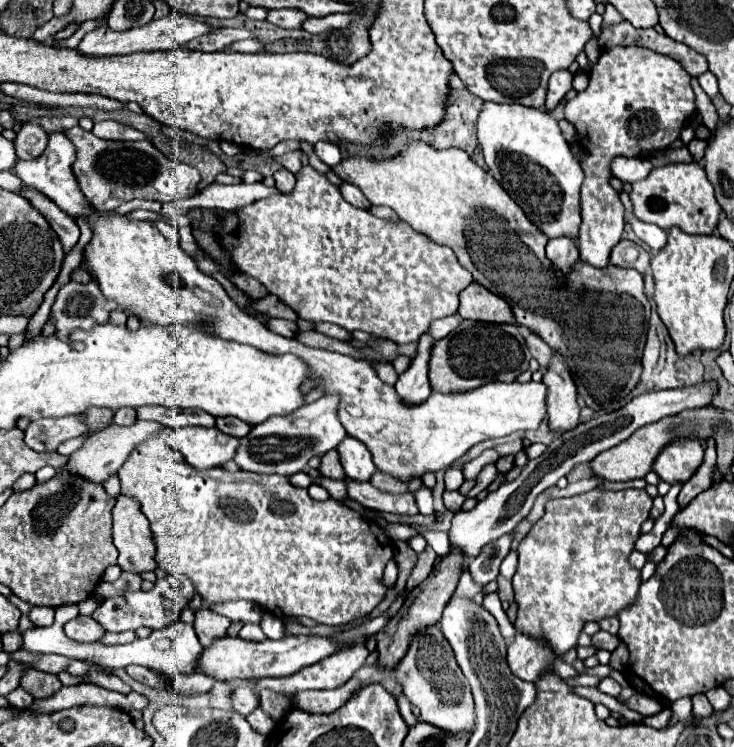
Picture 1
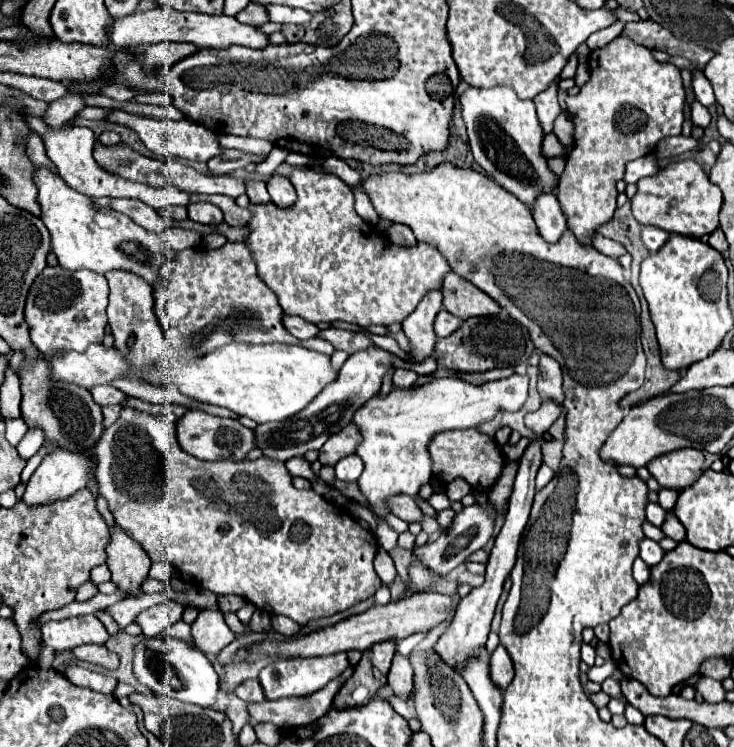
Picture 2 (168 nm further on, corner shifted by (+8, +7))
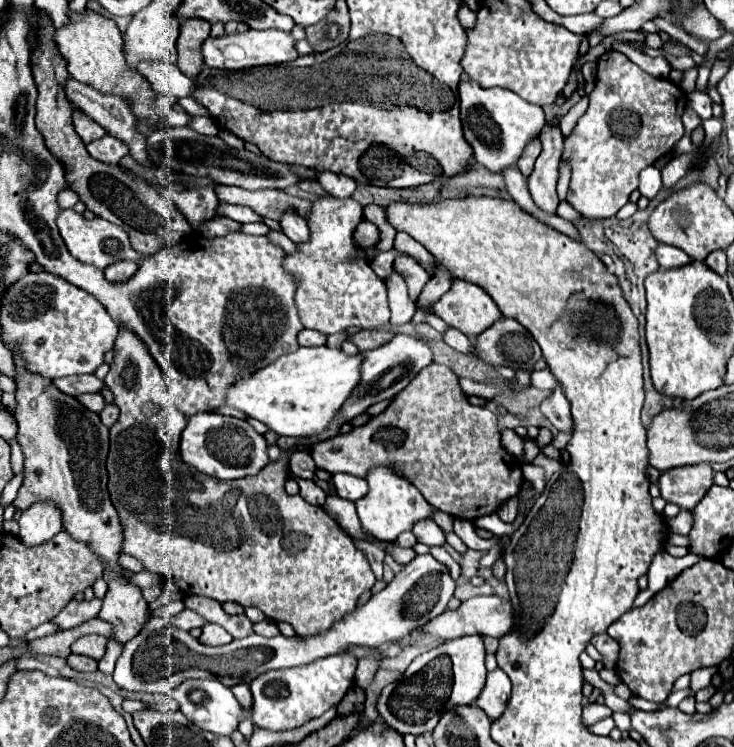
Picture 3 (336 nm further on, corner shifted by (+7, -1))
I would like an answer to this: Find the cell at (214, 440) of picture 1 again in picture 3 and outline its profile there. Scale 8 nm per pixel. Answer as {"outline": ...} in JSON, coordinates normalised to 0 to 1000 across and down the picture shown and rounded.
{"outline":[[[282,552],[282,554],[266,554],[257,560],[247,581],[244,605],[252,621],[268,627],[271,632],[293,637],[298,643],[317,643],[317,640],[350,635],[366,618],[361,600],[364,600],[361,586],[350,581],[334,562]]]}

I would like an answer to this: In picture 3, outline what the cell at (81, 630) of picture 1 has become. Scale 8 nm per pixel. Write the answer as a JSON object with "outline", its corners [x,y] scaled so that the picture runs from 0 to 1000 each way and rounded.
{"outline":[[[119,849],[119,851],[105,854],[97,862],[97,876],[113,876],[113,878],[124,878],[129,884],[138,884],[140,876],[143,876],[143,862],[146,862],[143,851]]]}

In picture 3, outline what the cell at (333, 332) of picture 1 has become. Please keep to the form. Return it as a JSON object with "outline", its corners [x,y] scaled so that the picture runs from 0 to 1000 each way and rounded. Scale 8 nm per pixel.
{"outline":[[[601,487],[579,490],[546,522],[546,527],[533,535],[525,552],[508,557],[500,568],[481,573],[473,581],[462,581],[451,589],[429,594],[424,600],[424,610],[429,616],[429,624],[446,629],[448,635],[473,632],[492,640],[497,640],[497,635],[511,624],[538,624],[574,656],[587,677],[631,696],[650,696],[653,691],[674,685],[691,667],[704,664],[713,648],[707,613],[702,613],[699,608],[693,613],[693,605],[683,597],[677,557],[658,544],[642,544],[625,519],[623,503]]]}

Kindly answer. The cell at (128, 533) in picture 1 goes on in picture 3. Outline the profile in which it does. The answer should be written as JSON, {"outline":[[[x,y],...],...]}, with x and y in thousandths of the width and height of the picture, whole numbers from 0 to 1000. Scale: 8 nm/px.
{"outline":[[[146,766],[149,774],[149,790],[140,801],[140,814],[135,819],[135,827],[151,833],[157,838],[154,854],[162,859],[173,859],[195,841],[200,833],[203,811],[198,801],[192,798],[192,787],[187,787],[176,771],[181,766]]]}

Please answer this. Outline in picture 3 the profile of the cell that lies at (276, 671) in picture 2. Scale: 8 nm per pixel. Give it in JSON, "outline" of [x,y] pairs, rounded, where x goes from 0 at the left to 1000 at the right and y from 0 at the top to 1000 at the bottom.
{"outline":[[[478,876],[448,878],[443,884],[429,884],[426,889],[413,889],[405,894],[366,897],[350,905],[339,921],[345,929],[345,969],[361,977],[396,977],[418,967],[421,961],[437,959],[446,948],[465,940],[475,918],[481,916],[486,894],[486,881]]]}

